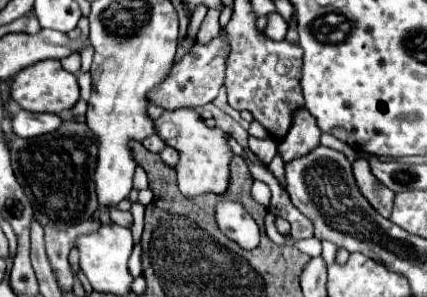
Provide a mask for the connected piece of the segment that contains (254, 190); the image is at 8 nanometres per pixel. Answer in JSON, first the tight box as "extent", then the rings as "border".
{"extent":[251,185,269,207],"border":[[[253,185],[253,187],[251,187],[251,197],[253,197],[257,203],[261,203],[263,207],[267,207],[267,199],[269,199],[269,189],[267,189],[267,185]]]}

